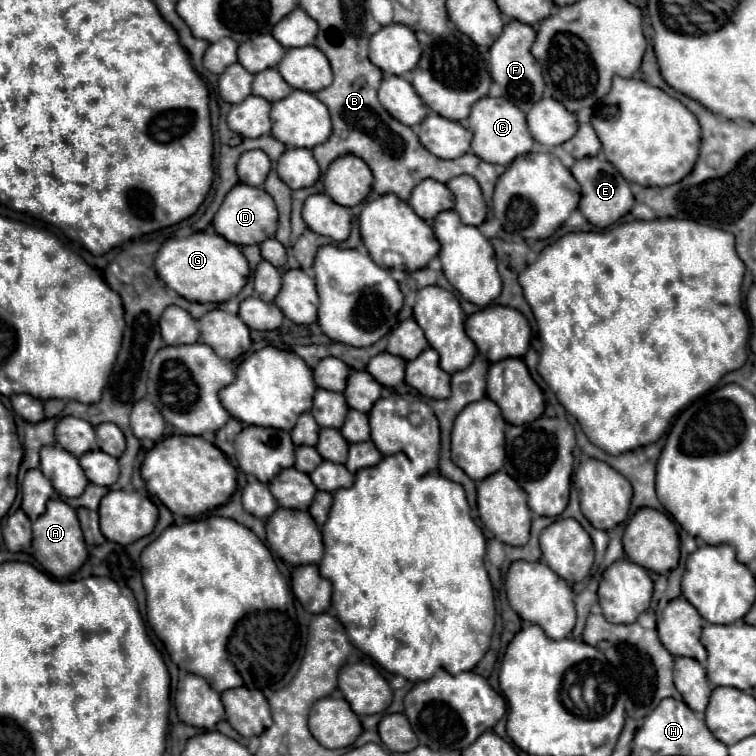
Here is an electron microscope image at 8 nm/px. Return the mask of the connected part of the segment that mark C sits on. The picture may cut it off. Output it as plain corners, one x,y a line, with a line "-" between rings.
480,98
468,116
468,128
472,130
472,152
480,156
482,160
488,160
490,164
502,164
508,166
516,156
528,154
532,150
532,136
526,126
526,116
520,108
516,108
512,102
504,98

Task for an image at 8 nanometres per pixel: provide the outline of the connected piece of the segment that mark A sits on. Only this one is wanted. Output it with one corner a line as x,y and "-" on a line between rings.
48,500
46,512
32,524
32,554
46,572
56,578
72,576
88,556
76,510
62,500

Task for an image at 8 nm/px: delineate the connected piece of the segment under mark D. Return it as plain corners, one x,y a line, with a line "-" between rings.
240,182
228,192
212,224
214,224
214,230
226,240
230,240
232,244
246,246
246,244
260,244
266,238
272,238
276,232
276,222
278,222
278,212
272,196
266,194
262,188
252,188

